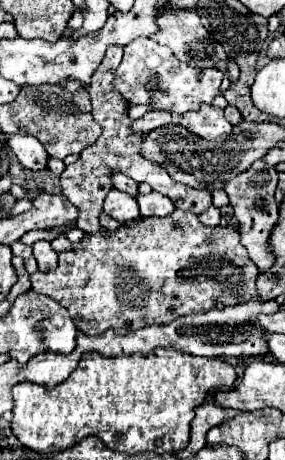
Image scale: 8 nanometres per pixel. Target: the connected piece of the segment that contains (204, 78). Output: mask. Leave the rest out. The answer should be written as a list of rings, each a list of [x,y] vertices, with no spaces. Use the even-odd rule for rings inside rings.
[[[137,38],[133,42],[129,42],[125,46],[125,54],[121,64],[115,70],[115,80],[113,80],[113,92],[121,94],[121,98],[129,104],[129,106],[137,106],[137,104],[149,104],[151,110],[167,110],[173,114],[173,118],[181,118],[185,112],[189,110],[197,110],[203,102],[211,102],[217,94],[219,94],[219,86],[223,80],[223,72],[217,68],[191,68],[183,62],[179,62],[173,52],[169,52],[169,48],[157,44],[151,38]]]

